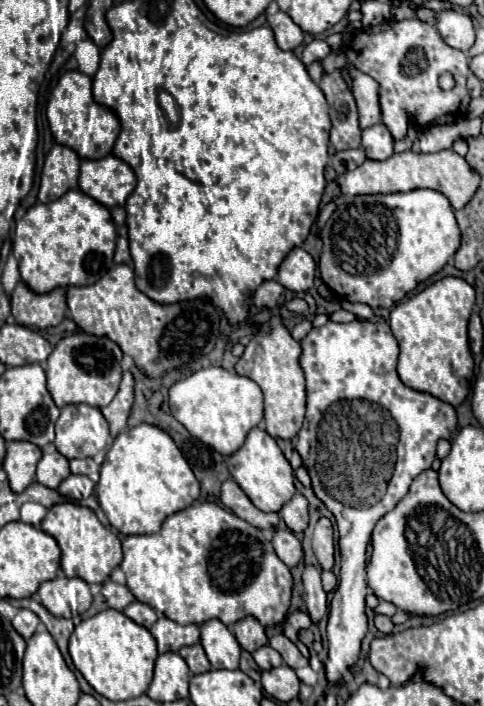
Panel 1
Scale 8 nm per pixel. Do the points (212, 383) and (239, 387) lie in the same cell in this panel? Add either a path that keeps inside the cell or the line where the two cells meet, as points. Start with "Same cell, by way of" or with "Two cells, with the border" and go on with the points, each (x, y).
Same cell, by way of (243, 384)

